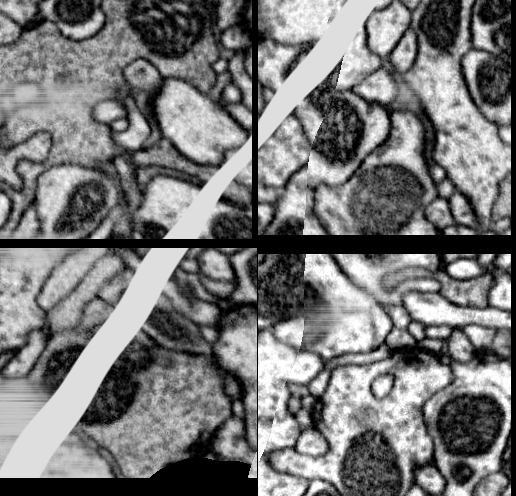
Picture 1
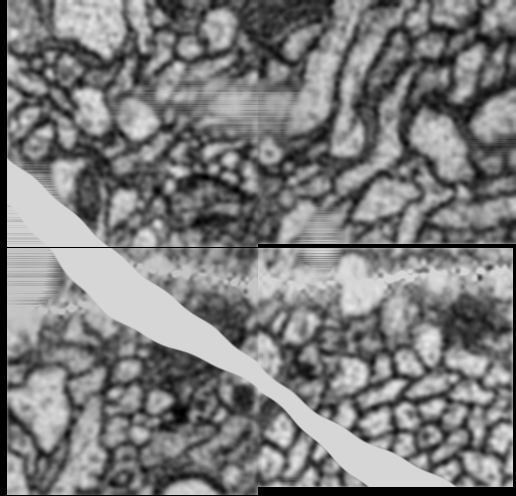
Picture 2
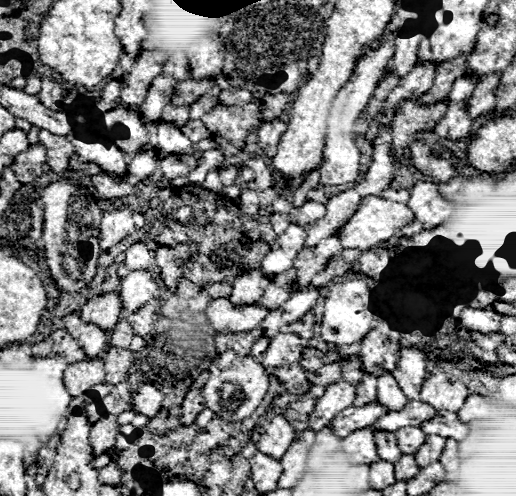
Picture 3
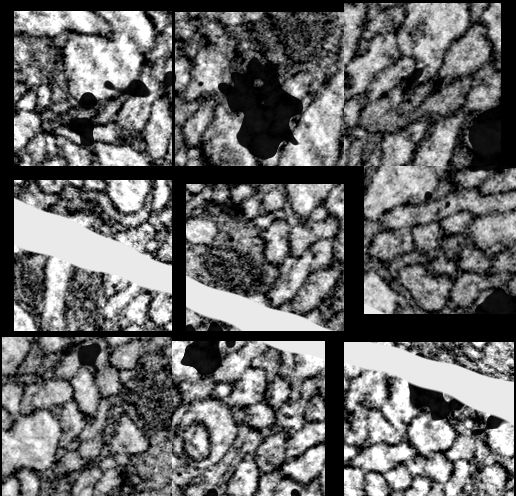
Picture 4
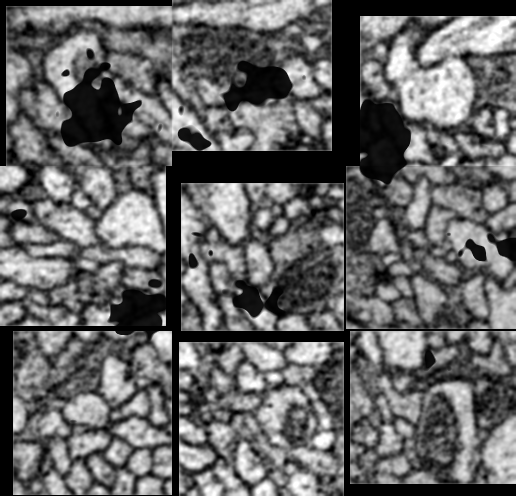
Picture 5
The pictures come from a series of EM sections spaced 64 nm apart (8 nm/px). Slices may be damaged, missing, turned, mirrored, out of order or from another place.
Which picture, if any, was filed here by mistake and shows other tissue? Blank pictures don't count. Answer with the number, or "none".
1

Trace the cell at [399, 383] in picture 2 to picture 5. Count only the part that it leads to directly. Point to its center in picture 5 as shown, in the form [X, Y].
[192, 458]

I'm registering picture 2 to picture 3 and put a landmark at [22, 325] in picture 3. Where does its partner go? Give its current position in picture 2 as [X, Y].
[19, 345]

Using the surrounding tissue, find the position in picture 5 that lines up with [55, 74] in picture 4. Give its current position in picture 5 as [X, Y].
[484, 90]

